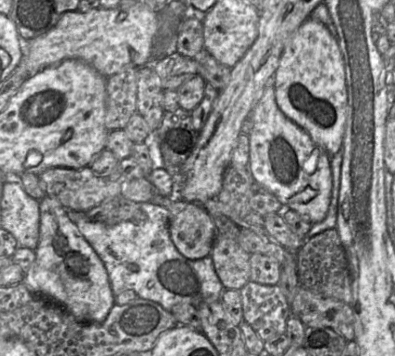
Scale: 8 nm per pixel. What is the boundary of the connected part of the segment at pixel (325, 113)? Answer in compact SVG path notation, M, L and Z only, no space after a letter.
M307 18L288 39L278 67L273 76L275 98L281 111L294 123L304 129L311 139L330 156L336 154L343 145L345 134L348 94L343 56L334 37L323 23L315 18Z

